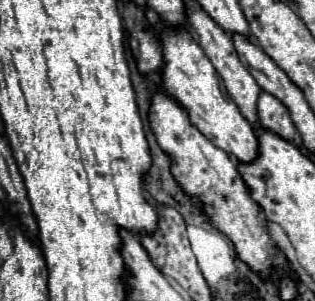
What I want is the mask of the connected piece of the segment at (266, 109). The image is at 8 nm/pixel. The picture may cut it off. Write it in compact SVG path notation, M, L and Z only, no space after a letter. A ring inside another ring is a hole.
M262 91L258 97L258 119L260 119L260 127L274 131L288 141L296 137L296 127L290 119L288 109L274 95L266 91Z

